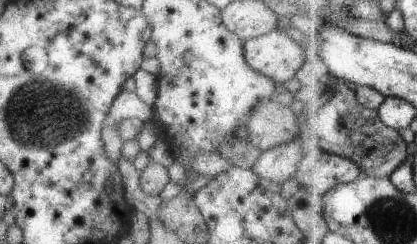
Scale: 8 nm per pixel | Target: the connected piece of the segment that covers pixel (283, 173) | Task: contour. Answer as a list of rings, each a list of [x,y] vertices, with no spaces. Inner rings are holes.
[[[295,138],[288,144],[275,146],[262,151],[253,162],[250,170],[257,177],[280,184],[293,177],[304,151],[301,151],[303,139]]]

